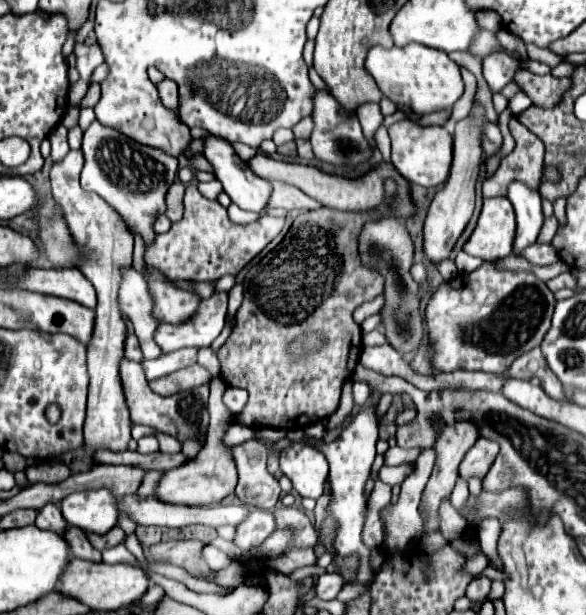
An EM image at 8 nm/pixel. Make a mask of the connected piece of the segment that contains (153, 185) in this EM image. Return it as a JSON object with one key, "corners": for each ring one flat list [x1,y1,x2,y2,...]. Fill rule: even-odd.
{"corners":[[92,122,88,130,84,130,82,138,84,152,84,170,82,170,82,188,94,190,102,196,116,212,120,212,122,220,128,224,128,230,138,232,146,244,154,240,152,224,158,214,166,210,164,196,178,172,178,160,172,156,164,156,164,152,156,152,156,148,144,148,134,140,128,140,124,134,114,128,106,128,100,122],[106,142,106,154,98,154]]}

